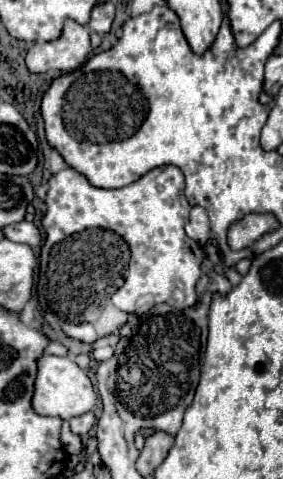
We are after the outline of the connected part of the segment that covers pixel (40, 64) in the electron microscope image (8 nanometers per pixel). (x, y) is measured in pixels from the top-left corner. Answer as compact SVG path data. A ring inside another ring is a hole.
M69 19L63 35L49 43L35 43L25 55L25 67L31 73L47 73L49 69L69 73L81 67L91 53L87 27Z

